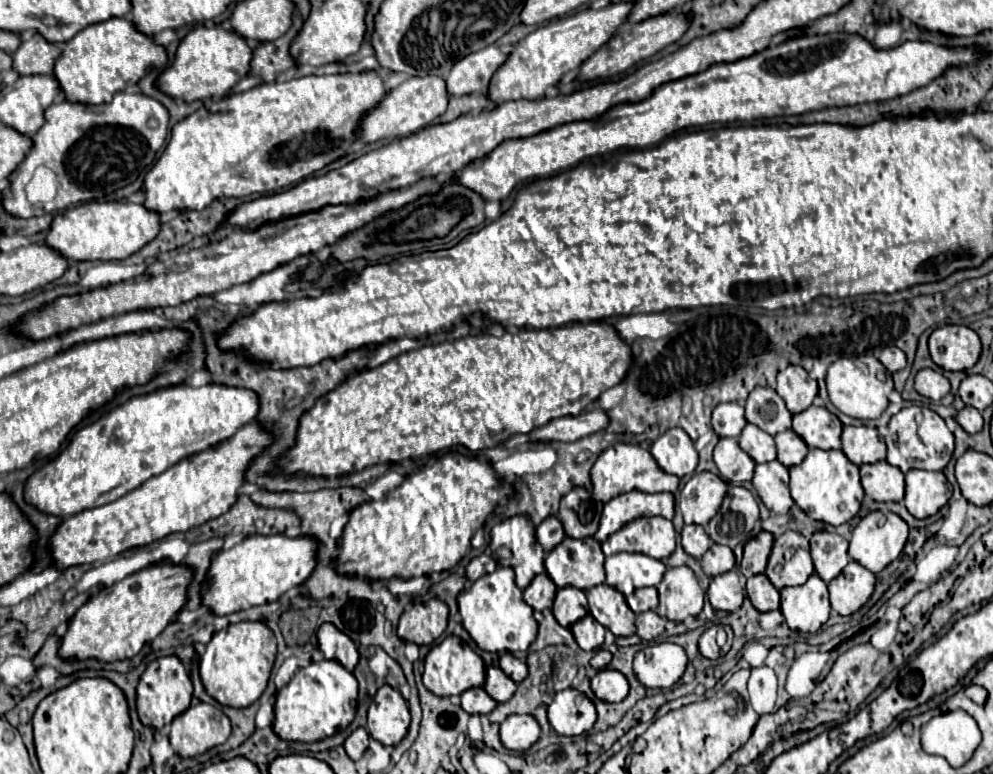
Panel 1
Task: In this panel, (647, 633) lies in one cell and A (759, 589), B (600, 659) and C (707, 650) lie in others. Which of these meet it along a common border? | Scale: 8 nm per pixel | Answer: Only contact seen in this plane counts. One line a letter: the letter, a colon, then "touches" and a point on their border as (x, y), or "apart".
A: apart
B: apart
C: apart

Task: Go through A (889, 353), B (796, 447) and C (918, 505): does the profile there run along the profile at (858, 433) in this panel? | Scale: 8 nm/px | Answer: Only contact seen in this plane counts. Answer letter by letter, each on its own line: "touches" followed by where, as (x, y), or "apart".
A: apart
B: apart
C: apart

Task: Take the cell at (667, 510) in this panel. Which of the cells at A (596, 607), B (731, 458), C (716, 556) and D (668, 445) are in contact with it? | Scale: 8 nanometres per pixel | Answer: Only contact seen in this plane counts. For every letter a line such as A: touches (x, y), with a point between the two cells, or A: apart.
A: apart
B: apart
C: apart
D: apart

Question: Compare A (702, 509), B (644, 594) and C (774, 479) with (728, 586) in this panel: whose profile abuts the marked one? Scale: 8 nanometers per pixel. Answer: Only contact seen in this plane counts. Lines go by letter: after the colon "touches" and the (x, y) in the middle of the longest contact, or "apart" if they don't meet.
A: apart
B: apart
C: apart

